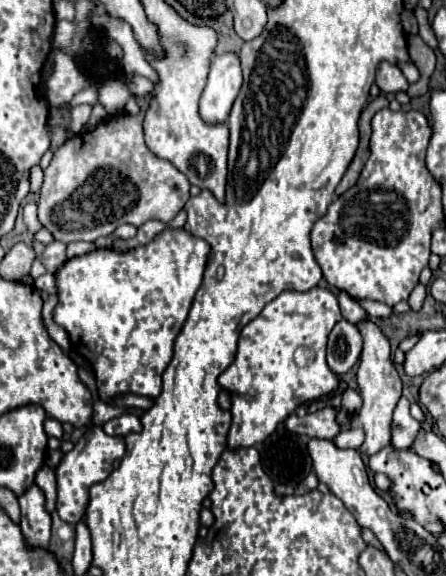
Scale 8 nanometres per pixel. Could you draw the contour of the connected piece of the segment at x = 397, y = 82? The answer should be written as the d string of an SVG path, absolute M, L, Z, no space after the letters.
M382 61L380 67L378 67L376 85L380 87L382 93L398 93L398 91L406 91L410 87L410 83L402 75L400 67L396 67L388 61Z

